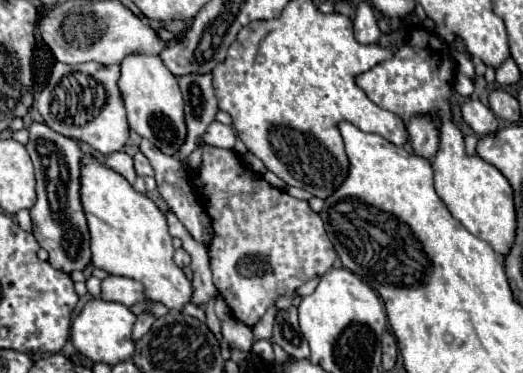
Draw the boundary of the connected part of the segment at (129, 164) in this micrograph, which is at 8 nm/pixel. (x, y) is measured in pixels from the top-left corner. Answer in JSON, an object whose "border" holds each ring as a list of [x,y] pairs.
{"border":[[[119,151],[119,153],[111,153],[111,155],[107,157],[105,165],[107,165],[109,169],[117,171],[119,175],[123,175],[123,177],[125,177],[129,183],[135,183],[135,169],[133,169],[133,159],[131,159],[127,153],[123,153],[123,151]]]}

